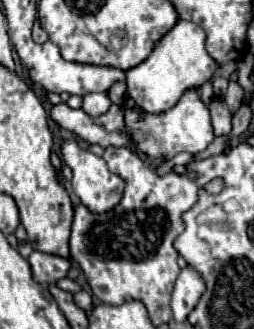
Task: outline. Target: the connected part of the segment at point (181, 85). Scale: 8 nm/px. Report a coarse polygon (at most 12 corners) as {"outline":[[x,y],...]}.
{"outline":[[181,19],[139,67],[127,93],[145,113],[201,91],[217,63],[205,31]]}

